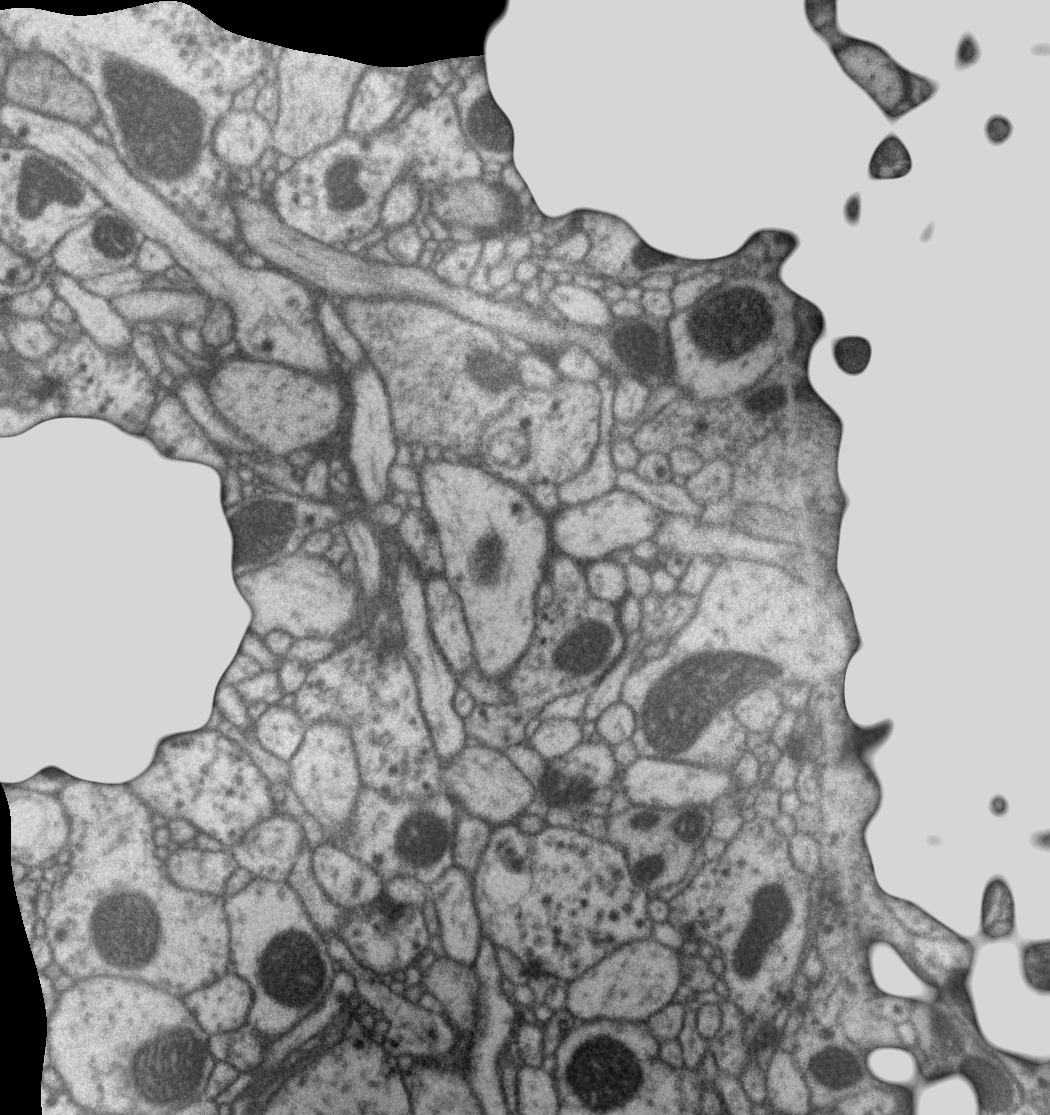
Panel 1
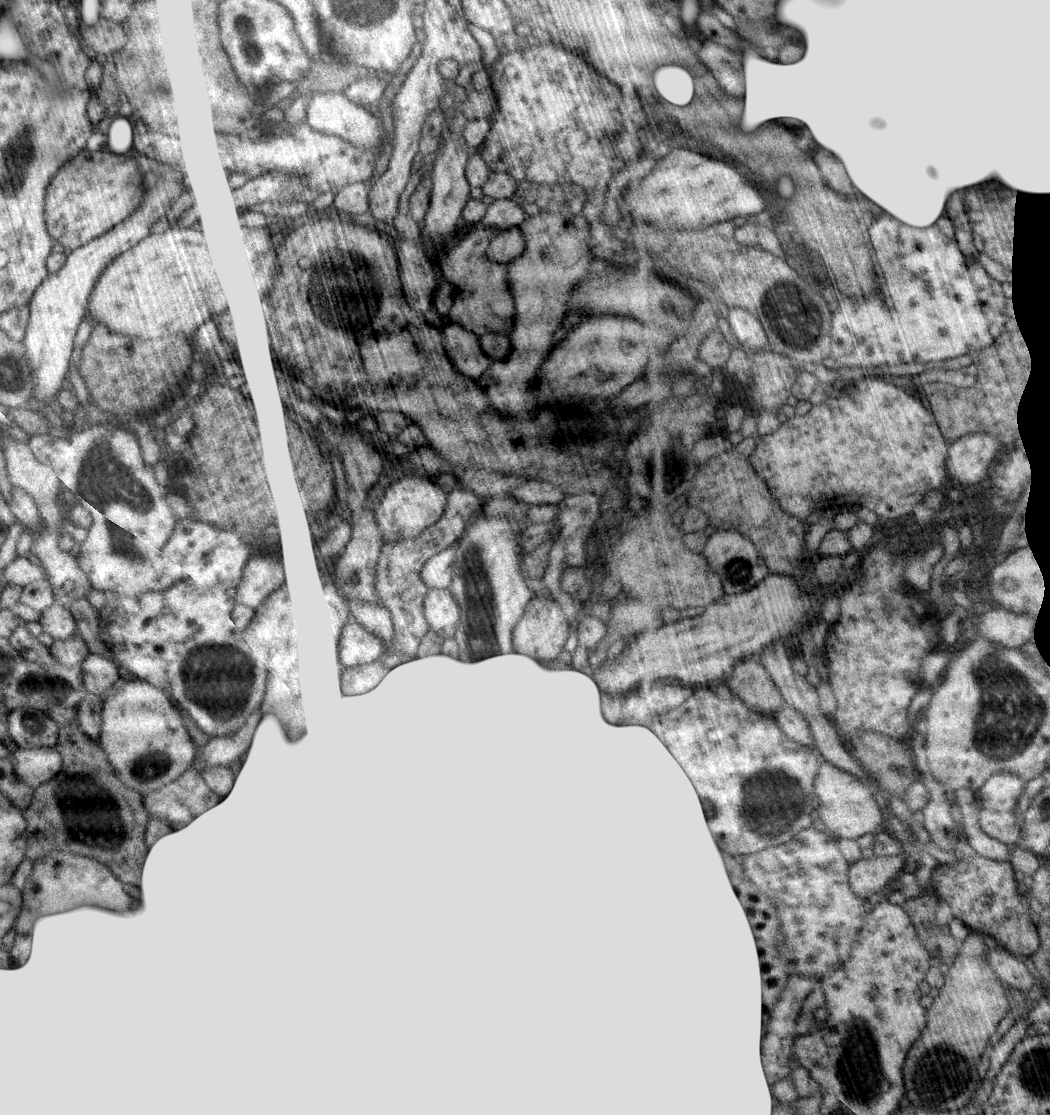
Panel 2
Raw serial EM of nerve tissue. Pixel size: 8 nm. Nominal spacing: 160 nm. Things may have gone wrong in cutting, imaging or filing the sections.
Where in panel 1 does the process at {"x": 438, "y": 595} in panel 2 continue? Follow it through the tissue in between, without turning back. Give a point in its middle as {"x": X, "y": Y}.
{"x": 616, "y": 724}

